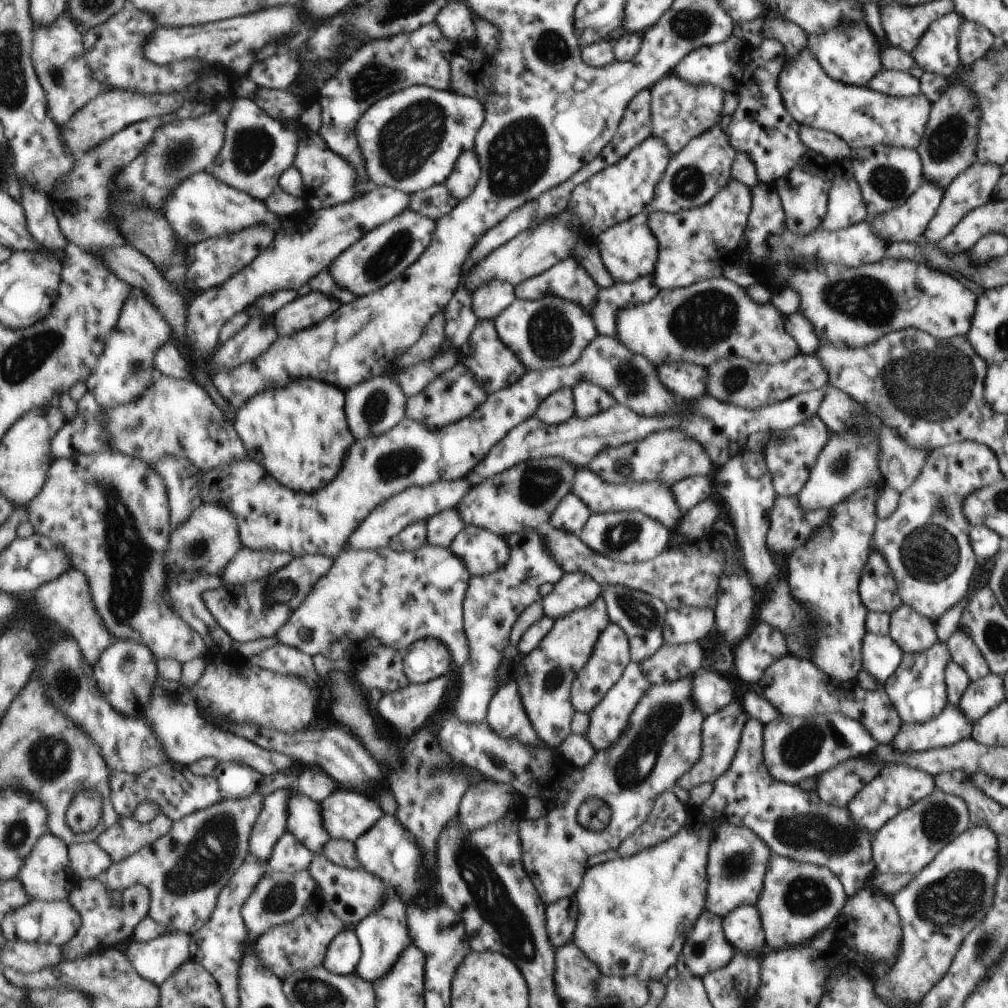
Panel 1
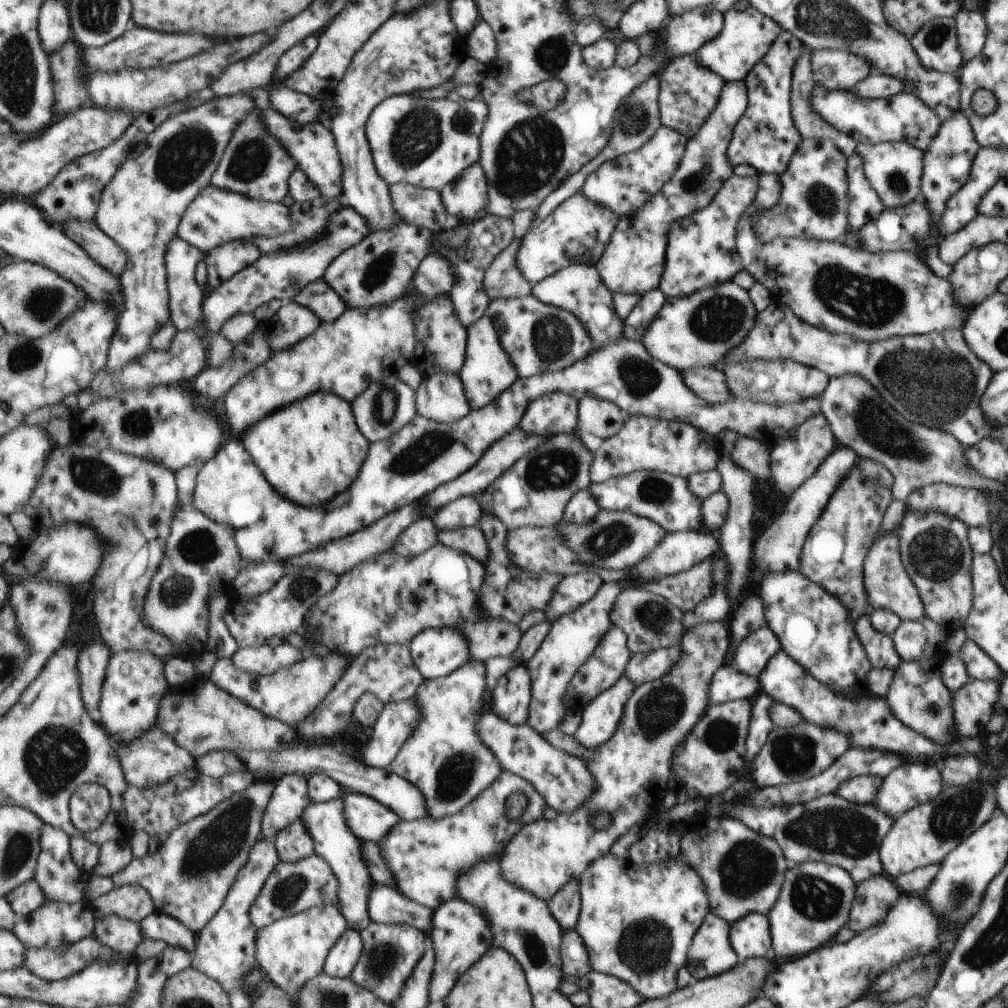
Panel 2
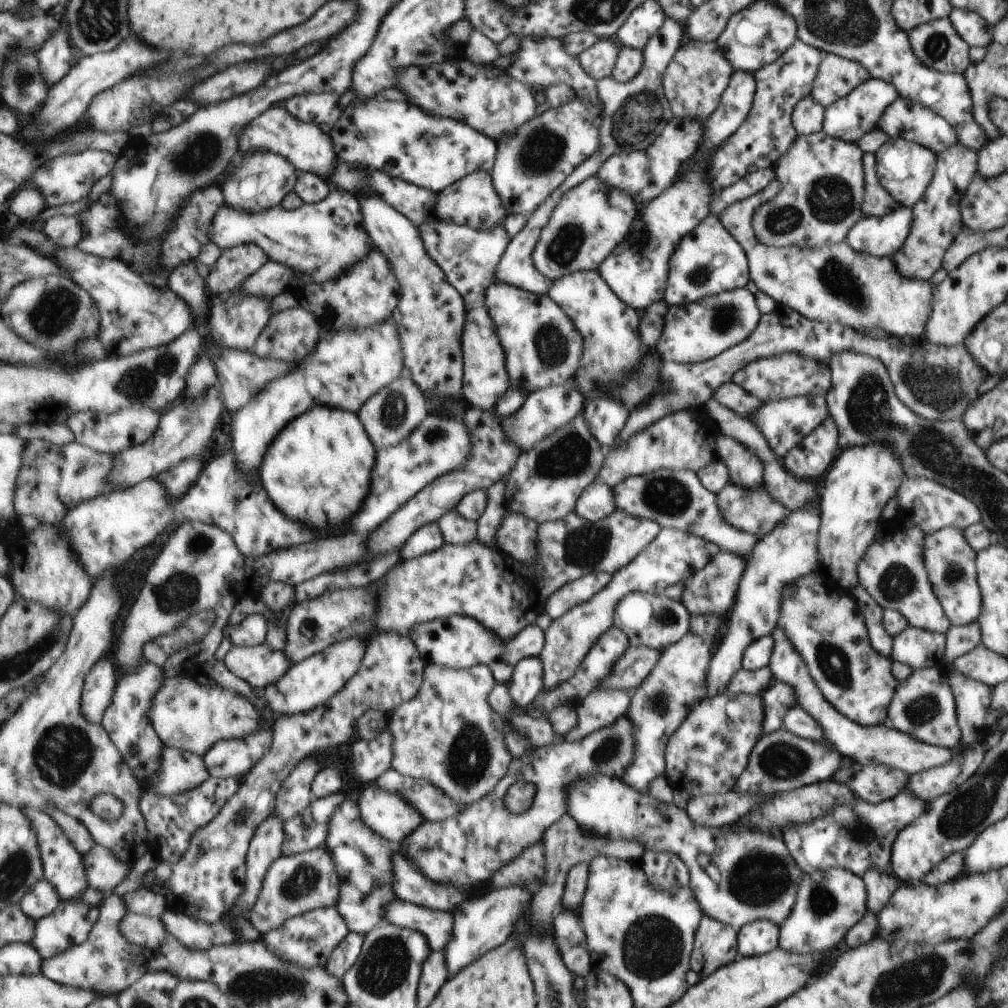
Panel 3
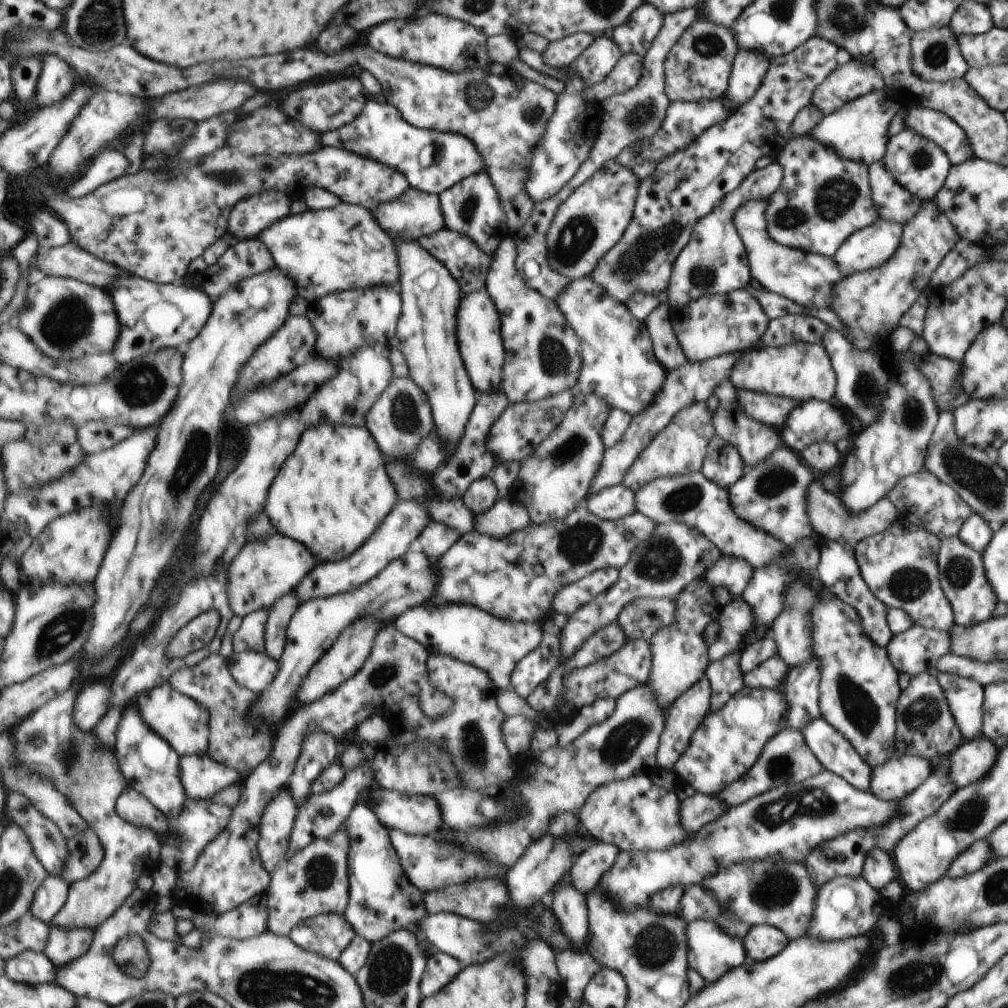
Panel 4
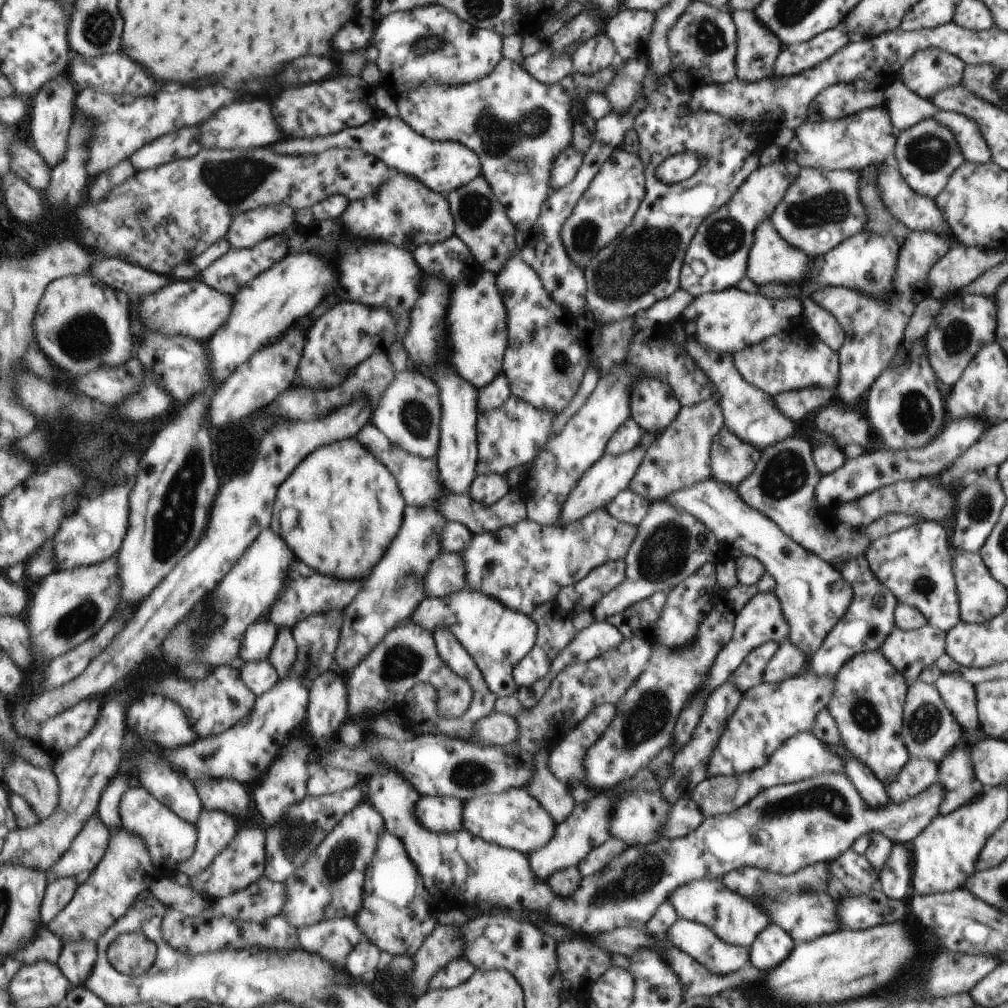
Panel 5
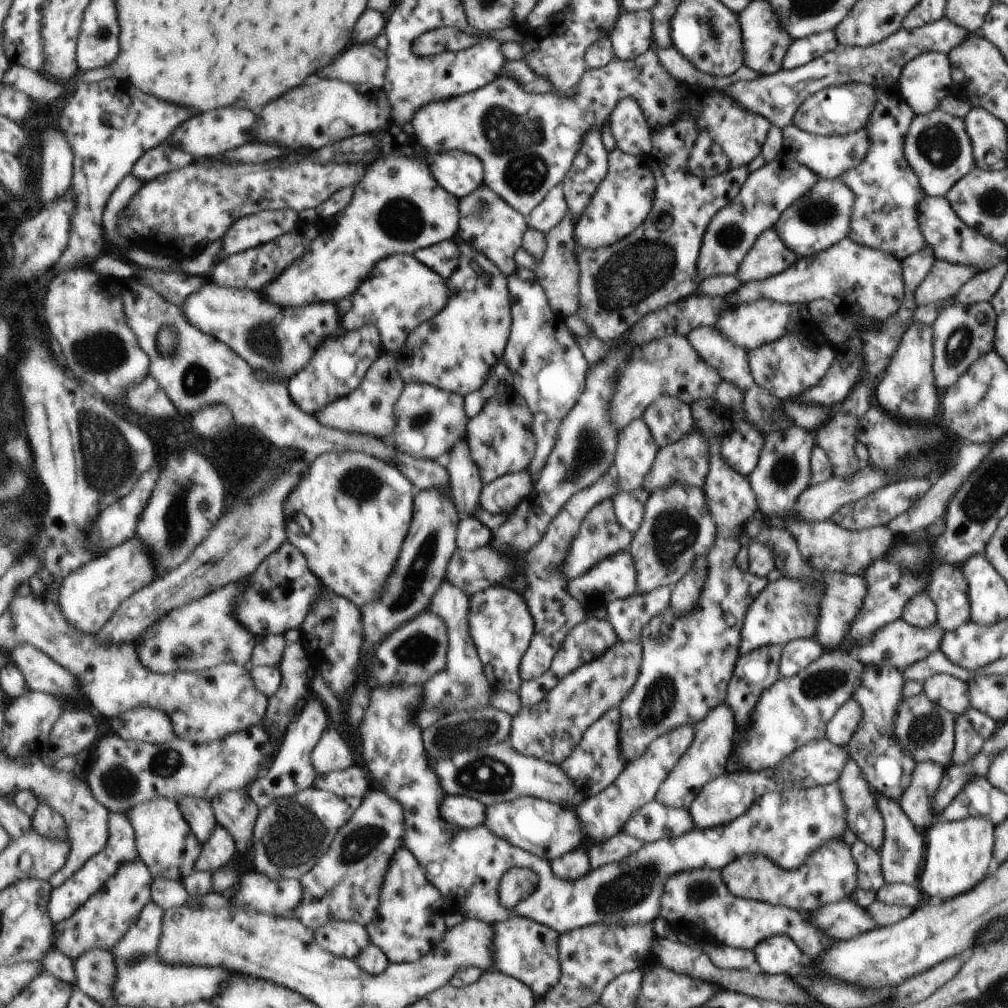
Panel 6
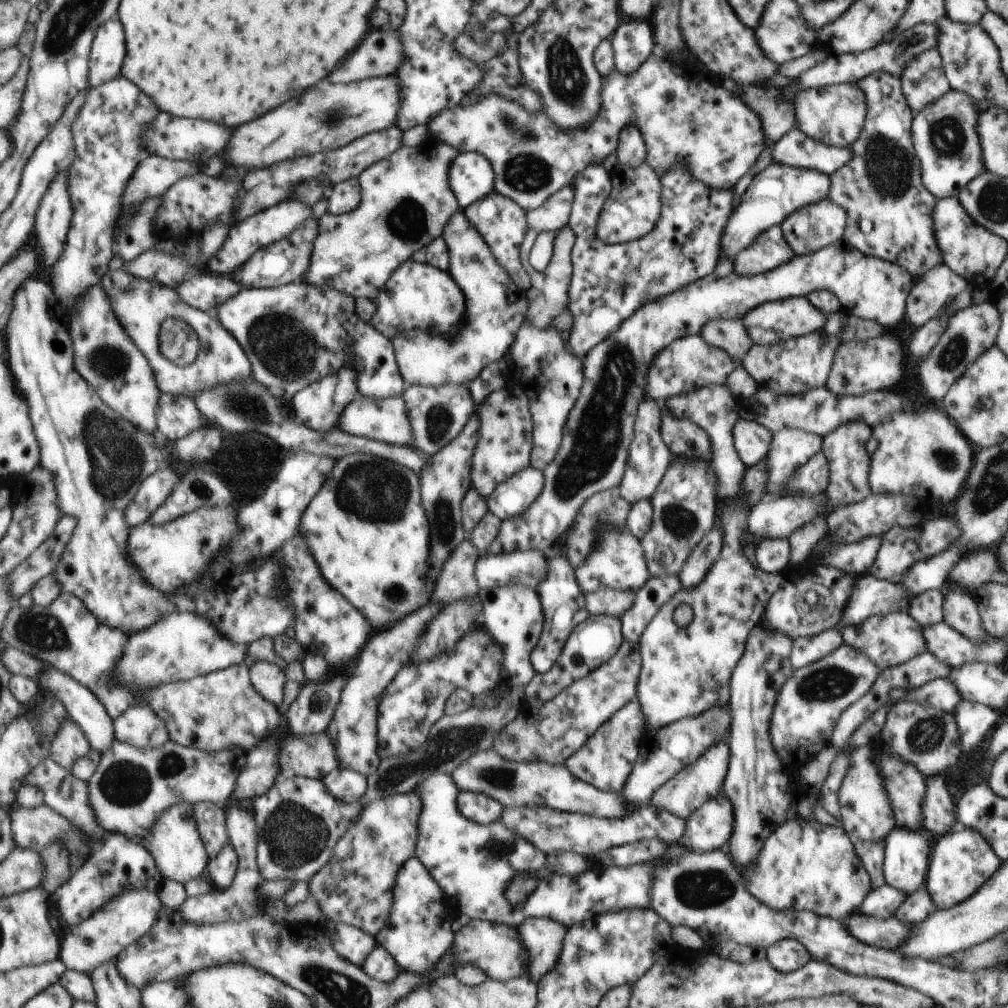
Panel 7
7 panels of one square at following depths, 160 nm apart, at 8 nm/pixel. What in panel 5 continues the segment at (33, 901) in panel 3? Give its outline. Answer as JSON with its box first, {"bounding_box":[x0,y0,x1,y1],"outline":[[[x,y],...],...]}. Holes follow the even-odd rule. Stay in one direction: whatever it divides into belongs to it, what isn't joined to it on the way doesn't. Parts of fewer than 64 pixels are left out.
{"bounding_box":[42,877,82,925],"outline":[[[73,877],[57,879],[55,882],[50,883],[42,902],[42,924],[47,925],[64,908],[67,908],[67,905],[73,900],[77,889],[81,885],[82,884]]]}

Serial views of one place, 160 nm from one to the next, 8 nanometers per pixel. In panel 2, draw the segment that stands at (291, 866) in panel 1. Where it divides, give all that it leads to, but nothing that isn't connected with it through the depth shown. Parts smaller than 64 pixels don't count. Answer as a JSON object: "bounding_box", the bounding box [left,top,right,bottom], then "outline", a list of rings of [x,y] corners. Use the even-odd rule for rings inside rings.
{"bounding_box":[276,818,316,863],"outline":[[[303,818],[297,819],[276,838],[278,853],[283,862],[294,863],[316,853],[316,842]]]}

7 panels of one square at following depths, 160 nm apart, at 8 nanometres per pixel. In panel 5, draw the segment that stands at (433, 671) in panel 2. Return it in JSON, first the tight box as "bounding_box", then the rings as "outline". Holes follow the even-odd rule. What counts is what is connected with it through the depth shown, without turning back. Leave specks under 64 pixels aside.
{"bounding_box":[414,588,538,696],"outline":[[[465,588],[449,597],[429,597],[427,602],[419,605],[414,614],[415,622],[427,626],[427,630],[434,632],[438,626],[449,627],[452,633],[462,642],[462,645],[471,653],[471,656],[478,662],[479,668],[486,677],[490,689],[502,696],[513,696],[519,692],[521,687],[514,677],[514,670],[534,648],[538,640],[538,623],[528,614],[508,607],[498,598],[485,594],[483,591],[473,591],[471,588]]]}

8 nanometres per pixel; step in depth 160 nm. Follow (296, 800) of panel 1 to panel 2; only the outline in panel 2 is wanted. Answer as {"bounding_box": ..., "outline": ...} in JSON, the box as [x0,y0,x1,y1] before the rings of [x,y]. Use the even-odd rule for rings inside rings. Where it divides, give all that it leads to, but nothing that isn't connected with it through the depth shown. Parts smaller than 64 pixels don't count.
{"bounding_box":[304,797,374,933],"outline":[[[337,797],[326,803],[311,803],[304,812],[304,823],[310,828],[316,842],[316,853],[327,859],[334,873],[338,876],[341,888],[338,890],[339,905],[343,916],[351,929],[360,933],[372,922],[370,898],[374,892],[374,876],[364,858],[364,842],[348,825],[346,804],[343,797]]]}

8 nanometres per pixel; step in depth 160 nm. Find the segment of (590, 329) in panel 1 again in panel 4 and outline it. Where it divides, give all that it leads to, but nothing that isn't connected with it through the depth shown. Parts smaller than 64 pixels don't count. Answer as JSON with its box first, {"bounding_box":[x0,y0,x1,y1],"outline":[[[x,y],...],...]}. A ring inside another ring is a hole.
{"bounding_box":[486,237,581,403],"outline":[[[507,237],[495,254],[486,280],[486,288],[502,316],[502,337],[507,358],[501,390],[513,403],[532,403],[555,393],[569,391],[577,384],[581,368],[579,342],[555,304],[535,290],[521,274],[517,274],[517,244]]]}

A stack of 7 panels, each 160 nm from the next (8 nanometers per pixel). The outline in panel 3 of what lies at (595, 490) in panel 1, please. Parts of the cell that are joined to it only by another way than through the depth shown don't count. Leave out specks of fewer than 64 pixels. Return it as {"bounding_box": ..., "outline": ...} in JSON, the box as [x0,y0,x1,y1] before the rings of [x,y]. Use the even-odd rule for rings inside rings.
{"bounding_box":[611,469,758,559],"outline":[[[659,469],[653,473],[626,478],[613,485],[611,492],[617,509],[635,517],[652,520],[661,528],[671,528],[698,535],[715,543],[719,552],[733,553],[745,559],[758,542],[758,537],[731,526],[719,510],[716,493],[709,492],[692,470]]]}

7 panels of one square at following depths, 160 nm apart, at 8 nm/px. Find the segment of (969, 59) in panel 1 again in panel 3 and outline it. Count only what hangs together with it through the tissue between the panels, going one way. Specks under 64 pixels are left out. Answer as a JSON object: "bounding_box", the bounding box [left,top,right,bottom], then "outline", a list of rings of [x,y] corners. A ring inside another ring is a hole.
{"bounding_box":[948,6,993,48],"outline":[[[953,6],[948,18],[969,48],[987,46],[990,43],[993,37],[993,27],[982,15]]]}

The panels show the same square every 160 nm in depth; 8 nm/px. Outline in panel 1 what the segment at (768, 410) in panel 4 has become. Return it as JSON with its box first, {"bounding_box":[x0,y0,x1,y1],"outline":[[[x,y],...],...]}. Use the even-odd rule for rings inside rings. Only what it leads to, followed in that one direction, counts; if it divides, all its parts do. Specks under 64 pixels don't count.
{"bounding_box":[655,363,708,402],"outline":[[[663,363],[655,368],[656,377],[675,398],[687,402],[707,396],[708,378],[702,366],[693,363]]]}

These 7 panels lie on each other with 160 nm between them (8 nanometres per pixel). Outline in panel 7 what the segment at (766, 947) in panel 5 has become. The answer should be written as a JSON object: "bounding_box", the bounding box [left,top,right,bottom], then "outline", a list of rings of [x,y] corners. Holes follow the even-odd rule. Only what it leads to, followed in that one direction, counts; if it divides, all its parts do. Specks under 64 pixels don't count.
{"bounding_box":[765,939,811,973],"outline":[[[783,939],[765,949],[767,960],[775,970],[793,973],[811,962],[811,954],[797,939]]]}

